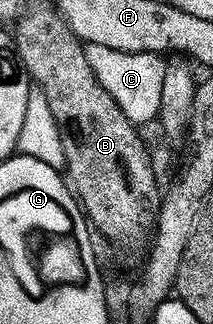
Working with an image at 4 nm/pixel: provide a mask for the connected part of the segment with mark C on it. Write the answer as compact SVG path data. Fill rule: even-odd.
M88 43L85 46L87 61L94 75L118 103L124 115L131 123L142 123L157 118L160 103L160 93L163 90L165 58L159 53L150 52L120 52L103 44Z

